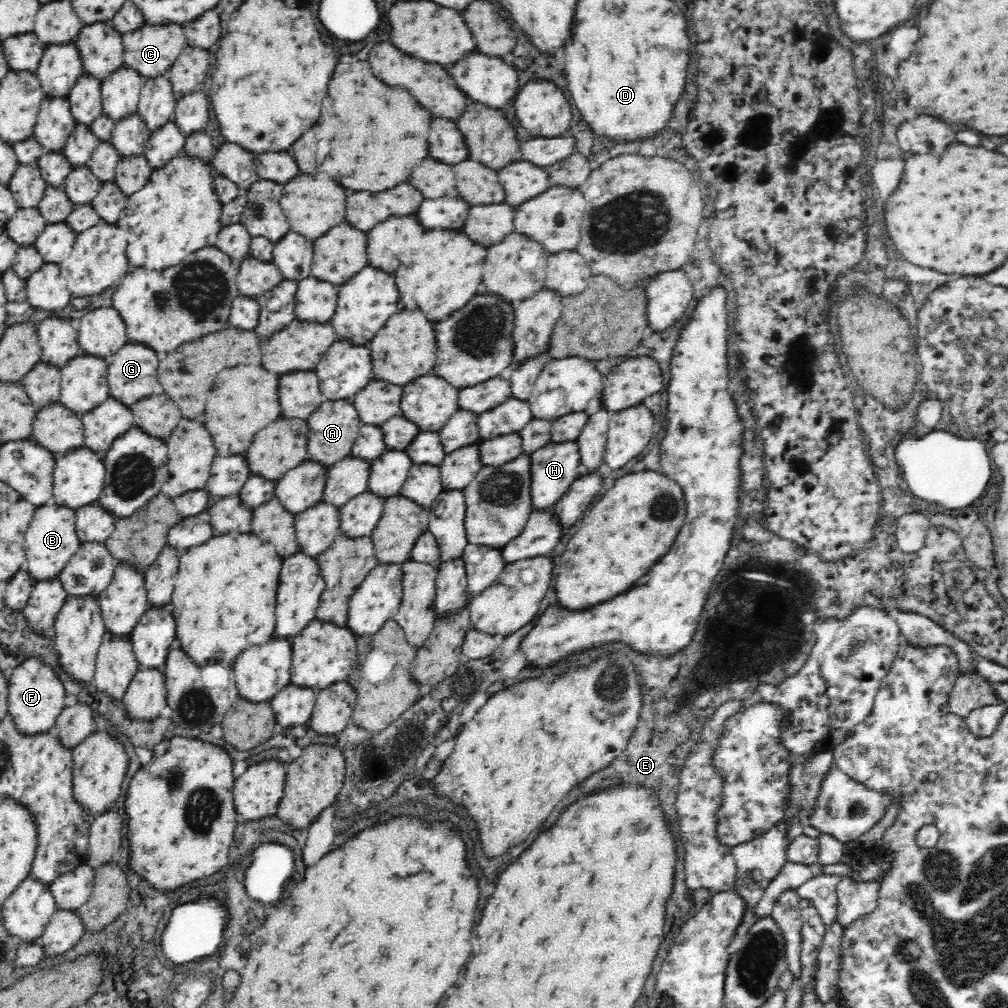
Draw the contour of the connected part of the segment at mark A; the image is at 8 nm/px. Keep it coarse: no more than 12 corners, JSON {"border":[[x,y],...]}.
{"border":[[324,402],[308,418],[308,458],[332,466],[350,456],[358,416]]}

